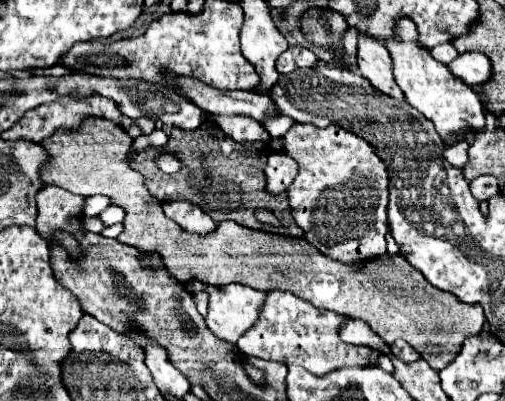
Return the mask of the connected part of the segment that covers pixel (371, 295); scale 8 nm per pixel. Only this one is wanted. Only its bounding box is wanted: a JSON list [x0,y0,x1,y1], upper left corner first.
[43,117,485,371]

